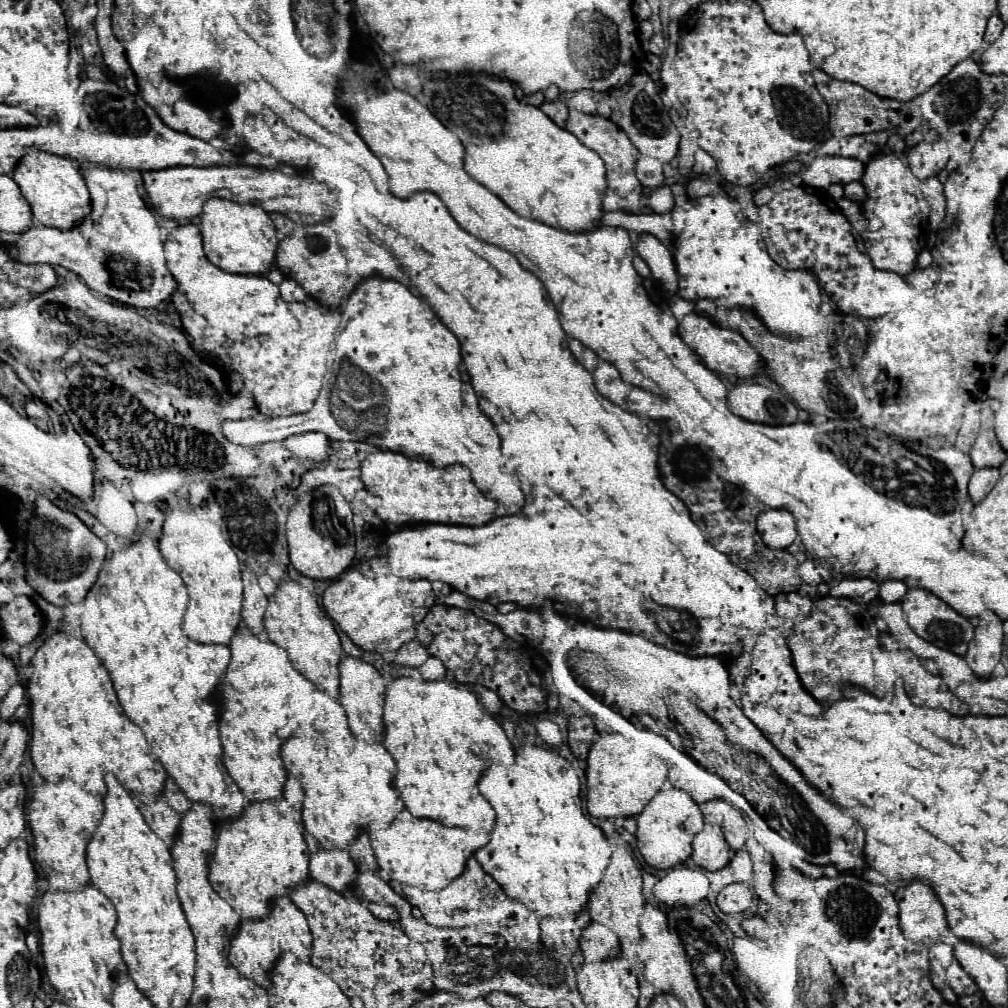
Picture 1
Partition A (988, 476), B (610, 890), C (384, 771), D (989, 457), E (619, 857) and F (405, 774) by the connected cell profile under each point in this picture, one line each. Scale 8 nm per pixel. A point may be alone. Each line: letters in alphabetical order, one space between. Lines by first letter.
A
B E
C
D
F

